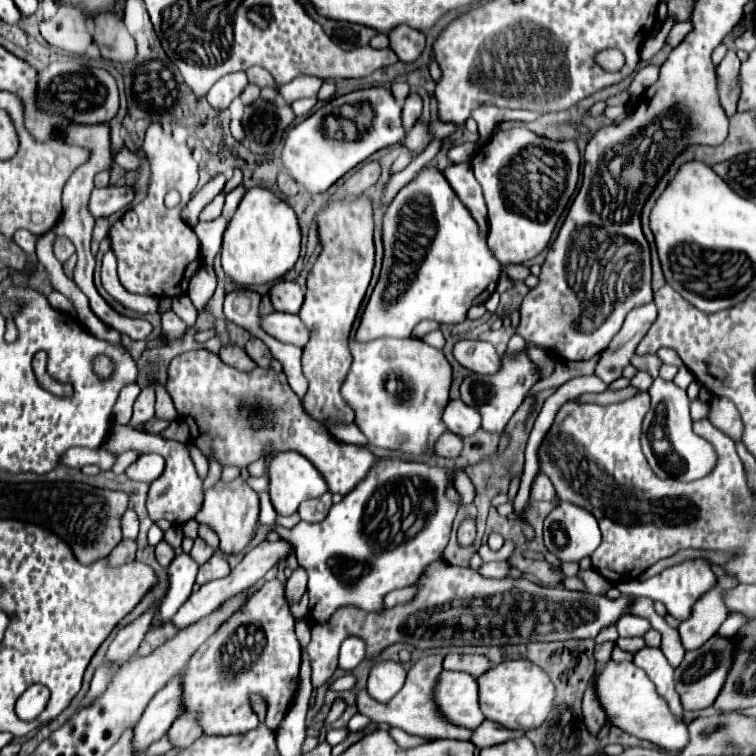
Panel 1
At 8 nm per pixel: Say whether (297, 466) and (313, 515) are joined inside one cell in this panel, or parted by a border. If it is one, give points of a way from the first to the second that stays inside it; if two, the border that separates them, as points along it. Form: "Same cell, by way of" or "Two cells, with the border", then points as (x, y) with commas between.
Two cells, with the border (298, 511), (299, 505), (301, 505), (301, 503), (307, 502), (307, 499), (316, 499), (321, 497), (321, 495), (327, 494), (329, 492)

